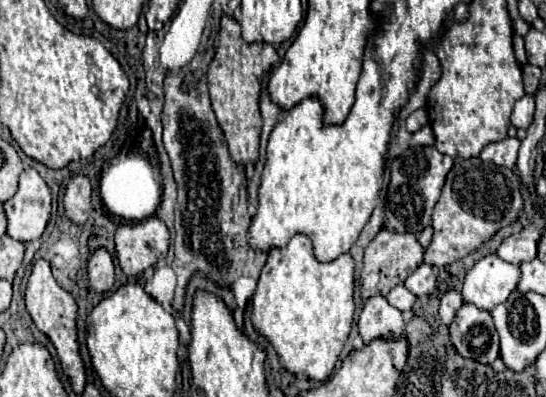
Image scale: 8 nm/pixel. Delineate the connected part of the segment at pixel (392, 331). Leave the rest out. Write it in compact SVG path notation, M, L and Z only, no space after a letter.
M371 296L359 316L359 334L365 344L375 338L399 338L403 334L403 316L383 296Z

